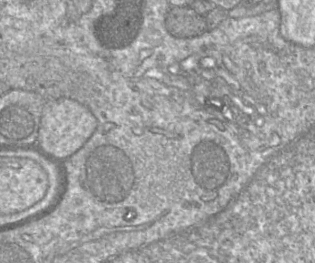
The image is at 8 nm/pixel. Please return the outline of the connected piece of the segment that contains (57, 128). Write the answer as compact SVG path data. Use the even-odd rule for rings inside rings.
M70 98L46 99L40 120L37 145L49 154L63 160L76 153L97 128L97 118L91 110Z

